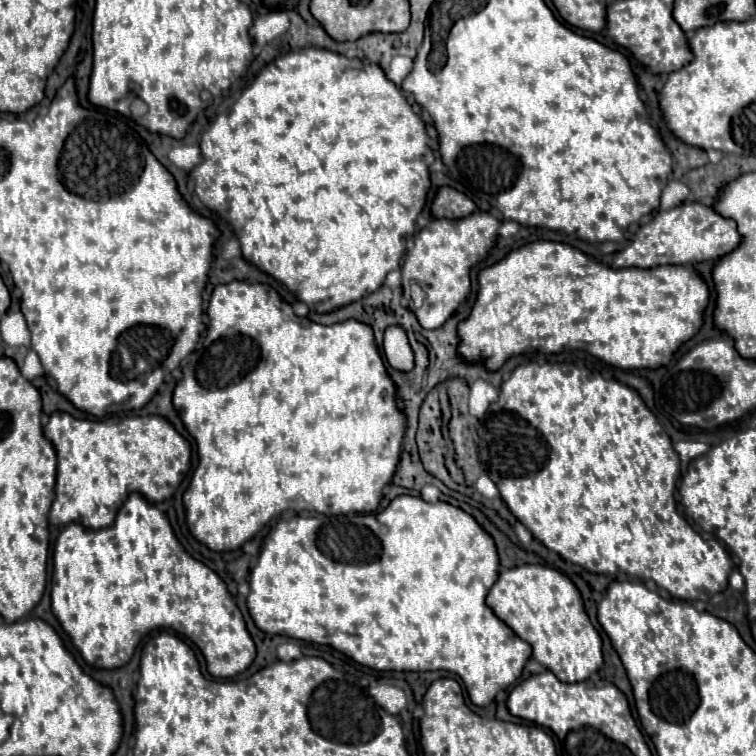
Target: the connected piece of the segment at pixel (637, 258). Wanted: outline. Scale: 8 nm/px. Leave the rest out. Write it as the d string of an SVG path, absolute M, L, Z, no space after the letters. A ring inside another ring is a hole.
M684 203L668 211L658 211L656 217L650 223L642 225L628 243L630 245L614 253L614 259L610 263L612 269L652 269L660 265L692 265L720 259L740 243L740 235L736 231L736 223L732 219L720 217L718 213L714 213L712 207L700 203Z

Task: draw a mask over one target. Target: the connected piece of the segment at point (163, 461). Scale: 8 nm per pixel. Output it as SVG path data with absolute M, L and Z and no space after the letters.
M52 413L44 427L44 437L54 445L58 455L56 497L48 513L48 521L54 527L62 527L68 523L82 523L90 529L110 527L118 509L130 493L138 491L148 503L160 503L176 491L190 469L190 443L164 417L158 415L90 421L74 419L68 413Z

